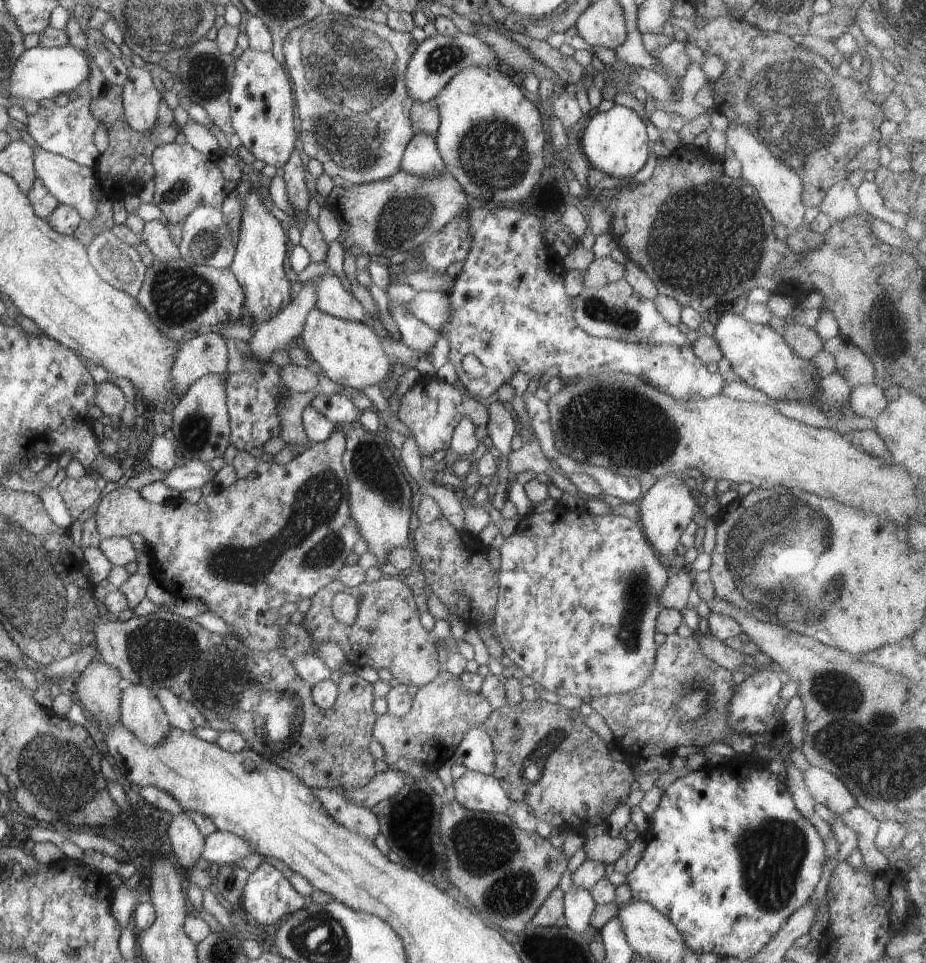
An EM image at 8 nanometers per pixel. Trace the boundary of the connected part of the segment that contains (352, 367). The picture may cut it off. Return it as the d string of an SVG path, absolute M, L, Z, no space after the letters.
M314 308L304 324L299 343L309 358L320 364L323 374L344 387L362 389L380 384L390 372L388 360L375 330L356 320L343 320Z

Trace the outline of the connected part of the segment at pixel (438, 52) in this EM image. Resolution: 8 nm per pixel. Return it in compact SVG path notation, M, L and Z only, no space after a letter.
M460 31L454 36L437 34L434 38L426 38L412 54L406 68L406 87L415 102L424 104L437 97L458 72L476 66L488 67L495 58L496 52L474 34L463 34Z

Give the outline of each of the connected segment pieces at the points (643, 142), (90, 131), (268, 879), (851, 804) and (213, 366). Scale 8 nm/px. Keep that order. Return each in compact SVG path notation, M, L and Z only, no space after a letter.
M615 104L610 110L596 114L589 121L579 143L590 167L610 177L631 180L634 174L644 168L649 158L650 145L655 137L651 125L635 110Z
M89 75L88 78L86 78L85 83L78 86L76 91L78 92L78 98L76 98L76 100L68 102L68 104L62 108L57 105L52 106L52 108L40 108L34 116L28 115L28 118L26 118L26 122L24 122L23 125L20 123L14 123L14 125L19 127L30 142L33 141L44 151L61 155L63 158L72 160L72 162L76 162L78 165L94 168L96 166L96 160L100 156L97 147L93 145L94 133L101 123L100 120L96 120L96 116L92 114L92 110L90 109L92 97L90 96L90 88L88 88L88 80L90 80Z
M264 861L252 874L249 874L240 905L252 924L259 927L276 926L305 905L305 897L300 896L283 873Z
M809 766L802 772L802 778L814 801L825 805L835 814L842 815L859 806L848 788L826 770Z
M218 334L191 335L180 343L172 366L172 392L184 395L196 380L206 374L226 374L228 368L226 340Z

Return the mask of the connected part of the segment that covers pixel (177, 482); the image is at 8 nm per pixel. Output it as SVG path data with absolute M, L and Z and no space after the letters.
M192 460L188 461L185 466L164 471L162 484L182 493L187 490L194 490L194 488L200 490L206 482L210 482L214 477L215 472L212 471L208 463Z

